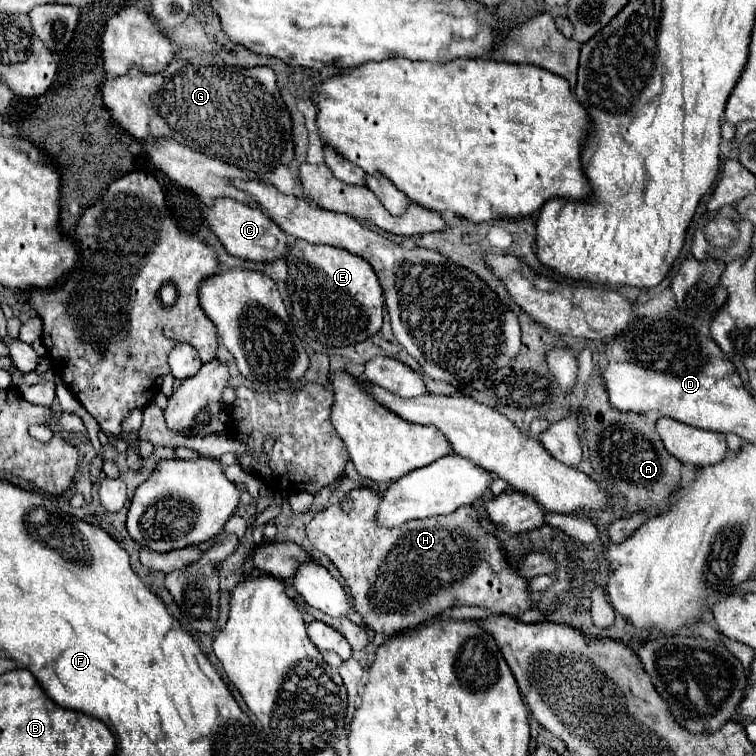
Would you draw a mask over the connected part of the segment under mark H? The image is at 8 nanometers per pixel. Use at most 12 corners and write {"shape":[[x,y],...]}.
{"shape":[[356,488],[306,536],[370,632],[530,608],[472,506],[398,528]]}

